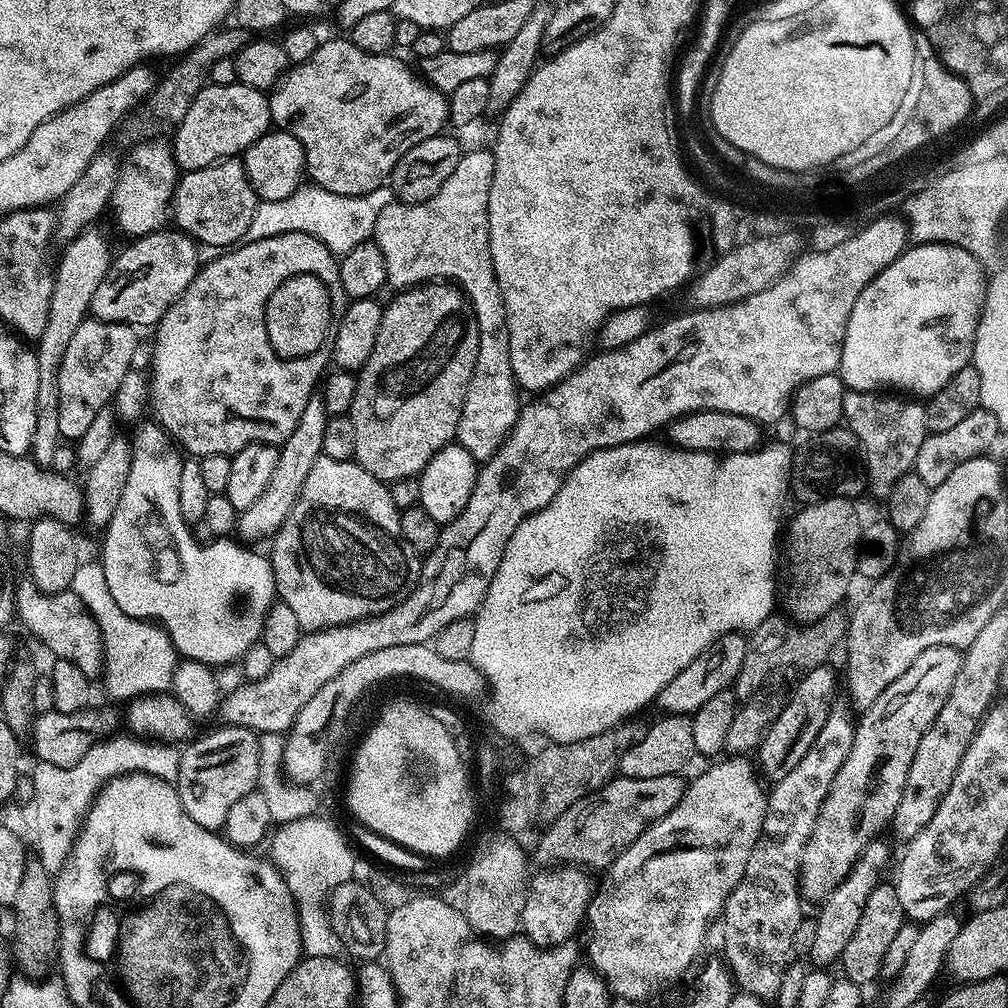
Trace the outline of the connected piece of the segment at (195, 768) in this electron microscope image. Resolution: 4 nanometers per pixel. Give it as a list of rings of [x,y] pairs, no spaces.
[[[220,726],[217,732],[198,736],[183,745],[185,748],[180,752],[178,778],[174,787],[186,814],[190,814],[190,818],[194,818],[198,826],[220,830],[223,829],[226,813],[234,807],[234,802],[257,787],[261,737],[250,728],[231,726]]]

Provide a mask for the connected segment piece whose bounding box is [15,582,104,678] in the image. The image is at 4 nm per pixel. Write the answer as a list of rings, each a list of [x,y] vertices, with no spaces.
[[[31,582],[21,583],[16,590],[15,615],[53,652],[55,659],[72,660],[82,674],[96,678],[104,670],[104,639],[98,622],[86,610],[82,598],[71,590],[45,596]]]

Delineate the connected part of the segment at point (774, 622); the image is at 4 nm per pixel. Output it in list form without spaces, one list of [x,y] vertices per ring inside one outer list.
[[[773,614],[767,616],[758,627],[752,629],[747,637],[748,649],[742,662],[740,677],[736,679],[734,688],[737,693],[752,694],[764,684],[764,675],[780,668],[783,664],[801,664],[804,670],[823,665],[831,654],[832,647],[842,640],[842,624],[836,618],[828,618],[814,624],[797,624],[787,615]]]

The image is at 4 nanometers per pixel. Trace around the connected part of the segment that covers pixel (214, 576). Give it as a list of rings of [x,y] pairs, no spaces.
[[[155,422],[144,424],[136,432],[136,437],[130,440],[130,453],[132,461],[130,462],[130,474],[126,478],[126,484],[122,490],[122,498],[118,502],[118,506],[114,510],[114,518],[108,524],[104,536],[104,557],[102,563],[104,565],[104,573],[106,574],[106,586],[110,586],[110,594],[114,598],[114,602],[118,602],[118,606],[122,606],[122,610],[126,614],[130,614],[139,620],[150,620],[160,625],[172,639],[173,646],[176,647],[177,653],[187,660],[197,660],[209,666],[217,666],[216,664],[228,664],[231,660],[239,661],[244,656],[250,645],[259,641],[262,636],[264,615],[268,612],[268,607],[276,599],[276,583],[273,580],[272,567],[267,555],[259,556],[256,552],[251,552],[251,547],[240,546],[236,552],[236,556],[224,556],[223,543],[212,542],[209,548],[203,548],[198,541],[192,537],[193,529],[182,518],[182,514],[178,511],[178,478],[182,478],[182,452],[174,443],[171,436]]]

